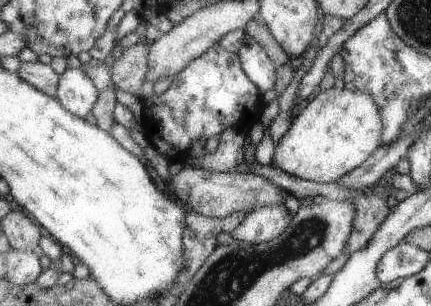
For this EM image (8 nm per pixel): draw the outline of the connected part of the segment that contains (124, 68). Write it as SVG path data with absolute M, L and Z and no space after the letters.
M145 38L144 41L139 41L133 46L124 49L124 55L119 60L115 61L112 66L114 84L111 88L113 88L113 90L113 86L117 86L117 88L121 90L138 96L147 88L146 76L148 73L148 56L150 55L150 48L153 42L155 42L155 40L151 41Z

